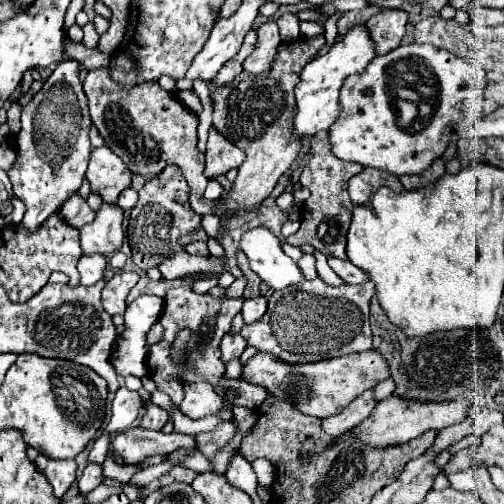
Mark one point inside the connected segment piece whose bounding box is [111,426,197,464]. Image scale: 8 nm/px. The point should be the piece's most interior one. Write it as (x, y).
(135, 444)

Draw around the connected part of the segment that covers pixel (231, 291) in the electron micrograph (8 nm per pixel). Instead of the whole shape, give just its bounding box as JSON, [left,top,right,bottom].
[221,276,245,300]

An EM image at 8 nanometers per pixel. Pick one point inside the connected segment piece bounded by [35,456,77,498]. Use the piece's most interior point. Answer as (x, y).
(60, 473)

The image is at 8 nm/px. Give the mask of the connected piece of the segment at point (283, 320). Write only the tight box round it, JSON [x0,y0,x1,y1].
[241,278,373,364]

